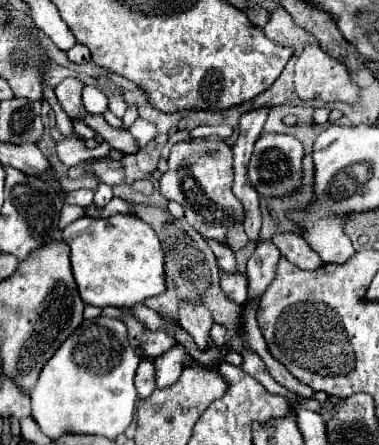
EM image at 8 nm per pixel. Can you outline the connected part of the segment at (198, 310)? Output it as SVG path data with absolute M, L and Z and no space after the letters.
M182 303L178 323L194 337L200 351L208 351L214 347L214 343L210 339L210 327L214 321L212 321L210 311L204 305Z

